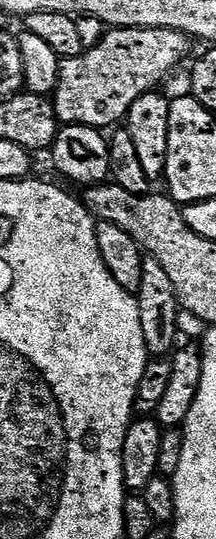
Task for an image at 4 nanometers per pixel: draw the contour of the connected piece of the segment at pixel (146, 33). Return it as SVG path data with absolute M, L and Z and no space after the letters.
M117 27L106 32L100 43L86 48L75 59L63 59L59 85L53 95L55 114L64 124L83 124L86 127L106 129L114 123L126 120L133 101L154 92L155 87L191 51L192 40L183 32L173 29L153 29L152 27Z

